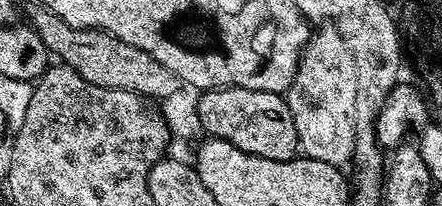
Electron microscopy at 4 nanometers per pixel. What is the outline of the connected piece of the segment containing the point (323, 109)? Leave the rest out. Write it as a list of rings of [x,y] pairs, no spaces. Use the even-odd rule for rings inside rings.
[[[331,24],[318,26],[304,47],[298,73],[285,93],[302,154],[343,167],[354,158],[356,143],[357,71],[345,39]]]

